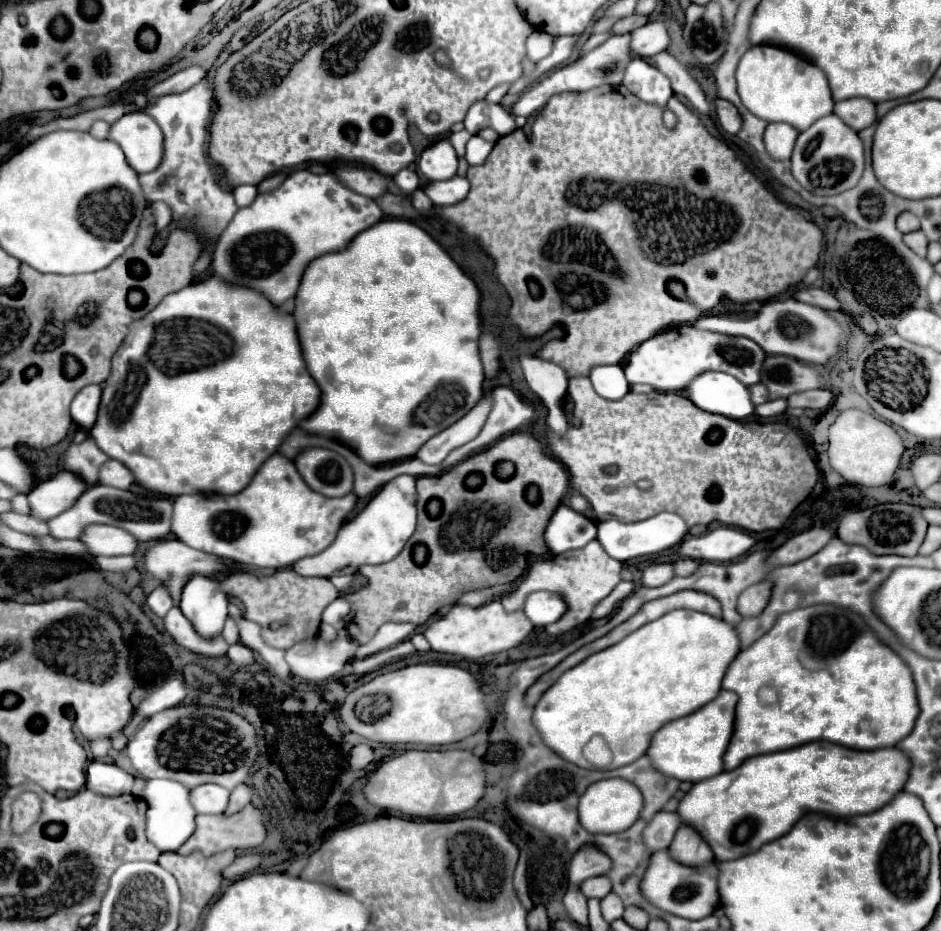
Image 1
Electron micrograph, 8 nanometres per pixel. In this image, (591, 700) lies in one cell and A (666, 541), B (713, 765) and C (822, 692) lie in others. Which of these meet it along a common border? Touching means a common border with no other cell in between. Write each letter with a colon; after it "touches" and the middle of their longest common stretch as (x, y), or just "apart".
A: apart
B: touches (681, 717)
C: touches (727, 669)

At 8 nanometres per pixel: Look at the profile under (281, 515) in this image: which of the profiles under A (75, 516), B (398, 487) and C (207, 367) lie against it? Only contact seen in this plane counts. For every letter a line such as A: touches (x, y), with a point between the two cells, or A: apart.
A: touches (171, 517)
B: touches (327, 546)
C: touches (229, 494)

